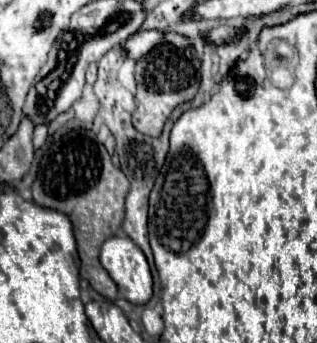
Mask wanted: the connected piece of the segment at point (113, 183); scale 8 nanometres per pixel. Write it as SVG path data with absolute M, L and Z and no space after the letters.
M71 130L71 132L57 134L55 140L45 144L43 158L39 162L39 172L37 172L37 178L31 186L31 192L33 192L33 202L37 202L39 206L53 208L53 210L59 210L59 212L69 216L69 220L75 226L73 232L75 232L75 240L77 240L77 252L81 258L79 276L85 278L101 296L115 300L117 298L117 286L109 278L107 270L99 264L97 254L101 250L101 242L105 242L105 238L109 238L109 234L117 234L121 228L121 222L125 216L123 202L125 202L125 194L129 192L129 180L117 166L113 166L109 152L97 140L95 132L93 130Z

